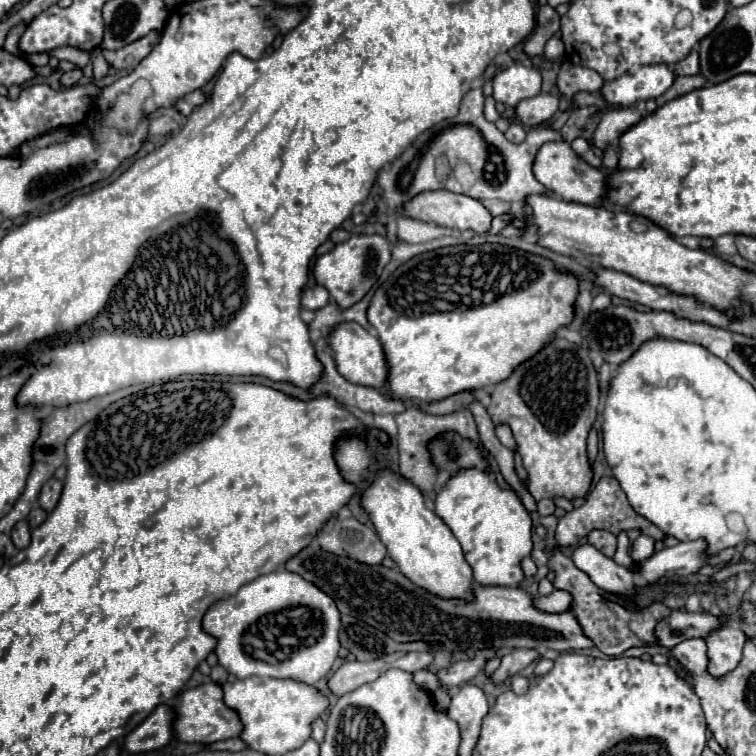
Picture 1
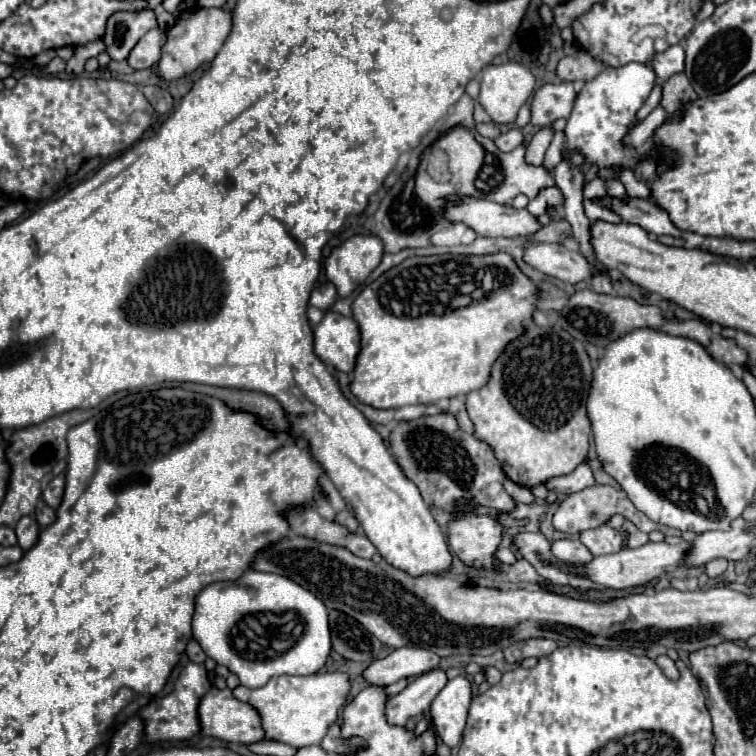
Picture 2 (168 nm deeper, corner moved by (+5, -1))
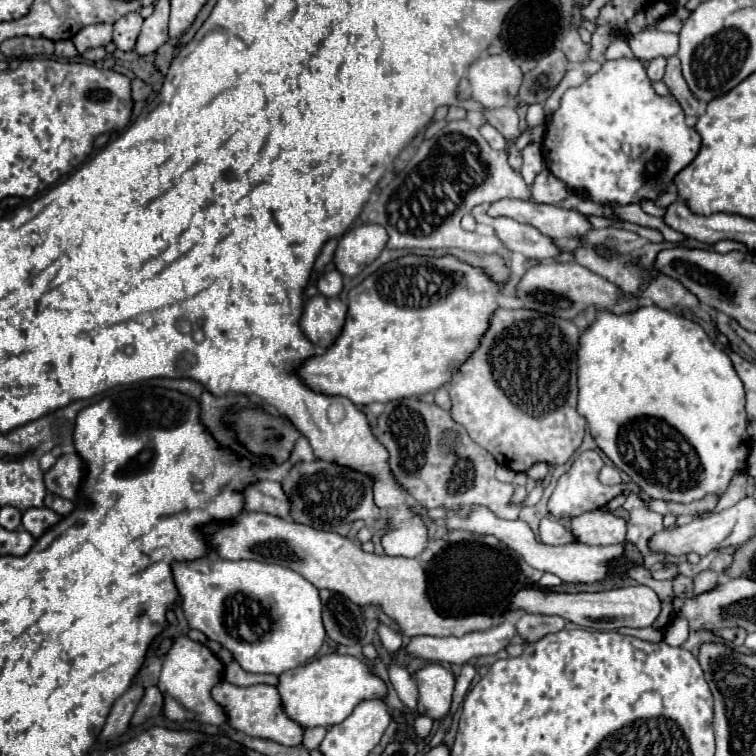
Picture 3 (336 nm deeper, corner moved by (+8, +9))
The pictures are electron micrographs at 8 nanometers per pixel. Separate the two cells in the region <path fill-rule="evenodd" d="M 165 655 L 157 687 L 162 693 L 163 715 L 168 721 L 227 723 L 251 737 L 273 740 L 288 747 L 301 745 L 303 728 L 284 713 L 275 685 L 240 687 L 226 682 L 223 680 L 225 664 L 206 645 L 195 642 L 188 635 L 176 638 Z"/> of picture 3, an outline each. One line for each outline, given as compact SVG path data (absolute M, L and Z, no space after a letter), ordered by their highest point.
M188 635L176 638L165 653L157 687L163 697L163 715L168 721L196 721L205 724L223 725L226 714L211 696L212 687L223 679L224 667L209 648L190 639Z
M221 682L212 687L211 696L216 704L221 706L227 717L227 724L244 734L262 738L263 740L273 740L283 746L299 746L302 742L303 728L290 720L281 706L280 696L275 685L254 684L254 686L240 687L226 682Z

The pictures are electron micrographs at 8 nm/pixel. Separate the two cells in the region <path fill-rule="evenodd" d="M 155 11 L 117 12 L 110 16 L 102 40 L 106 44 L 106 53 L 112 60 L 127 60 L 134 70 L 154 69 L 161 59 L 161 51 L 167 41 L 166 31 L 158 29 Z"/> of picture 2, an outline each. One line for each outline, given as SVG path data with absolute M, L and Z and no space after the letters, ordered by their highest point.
M150 9L113 14L107 22L102 38L106 44L106 53L112 60L125 60L142 36L157 27L155 11Z
M153 28L142 36L126 58L128 65L134 70L154 69L161 59L163 45L167 41L166 31Z

